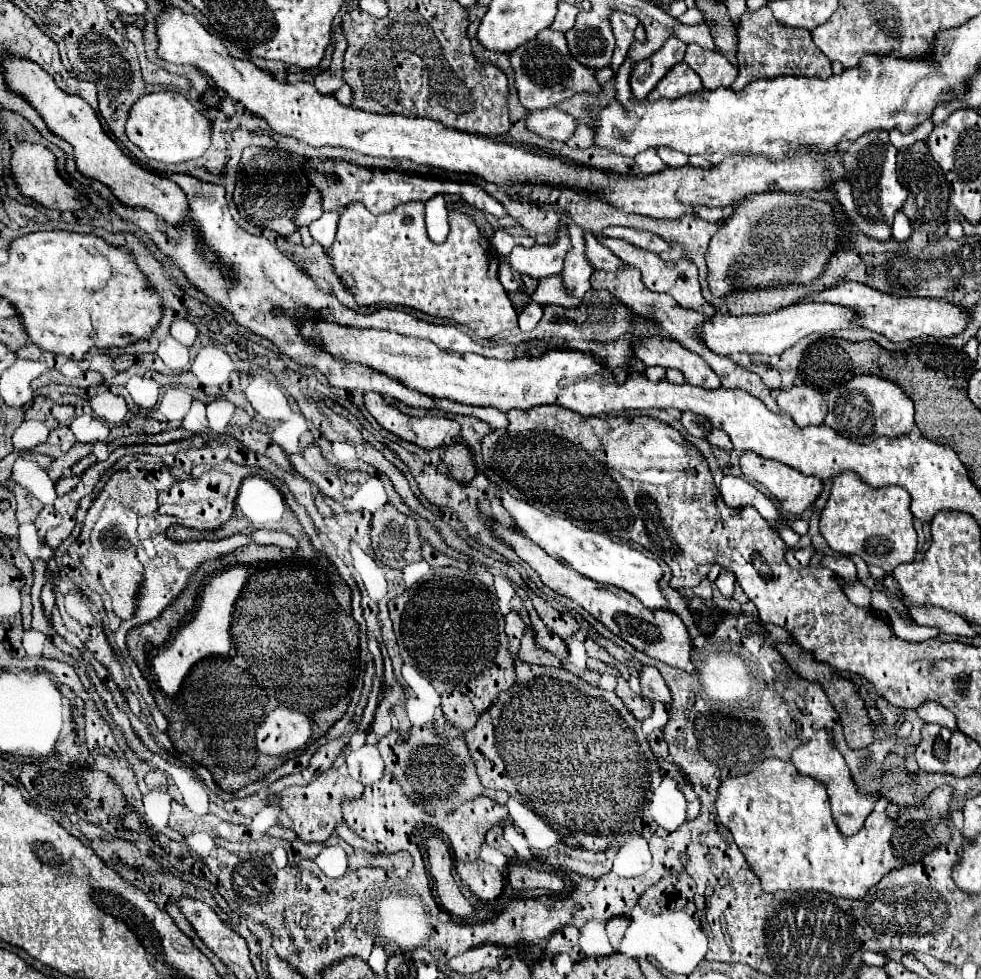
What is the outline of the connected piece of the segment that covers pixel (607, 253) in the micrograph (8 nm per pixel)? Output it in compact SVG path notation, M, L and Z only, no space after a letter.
M586 233L586 253L588 253L588 261L602 271L616 271L616 269L626 269L628 265L624 265L624 261L620 261L610 249L606 249L604 245L600 245L596 241L596 237L592 233Z

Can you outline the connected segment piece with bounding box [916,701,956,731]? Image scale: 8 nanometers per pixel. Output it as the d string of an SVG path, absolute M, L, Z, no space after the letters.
M928 701L928 703L920 705L920 707L916 707L916 715L920 719L924 719L926 723L938 723L938 725L948 727L950 731L956 731L954 715L948 709L944 709L944 705L940 705L936 701L932 701L932 703Z

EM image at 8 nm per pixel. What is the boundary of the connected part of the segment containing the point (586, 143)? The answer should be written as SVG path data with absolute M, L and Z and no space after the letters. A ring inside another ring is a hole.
M578 123L574 137L568 139L566 143L568 143L570 147L574 147L574 149L586 149L586 147L592 147L592 145L594 145L592 127L588 127L588 125L584 125L584 123Z

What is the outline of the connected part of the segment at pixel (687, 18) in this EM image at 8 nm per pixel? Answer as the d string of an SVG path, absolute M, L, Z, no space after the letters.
M694 7L694 9L688 9L684 15L680 15L678 21L686 23L686 25L698 25L698 23L704 23L704 13Z

